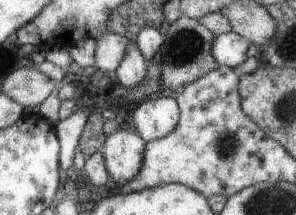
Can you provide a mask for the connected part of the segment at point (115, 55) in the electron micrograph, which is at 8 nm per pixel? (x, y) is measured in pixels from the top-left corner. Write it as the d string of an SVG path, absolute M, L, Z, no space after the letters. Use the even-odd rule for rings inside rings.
M108 33L96 38L95 45L95 64L100 71L116 71L125 57L127 45L130 41L117 35L117 33Z

